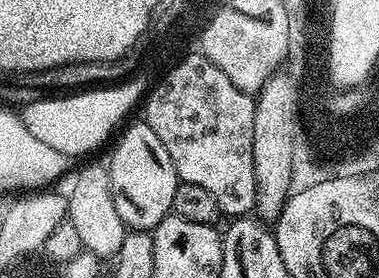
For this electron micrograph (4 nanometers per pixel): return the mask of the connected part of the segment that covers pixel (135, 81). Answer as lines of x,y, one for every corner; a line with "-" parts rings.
129,77
107,88
88,88
67,96
37,97
23,107
22,117
26,128
30,128
30,133
37,140
42,140
42,144
50,144
50,148
58,148
58,152
69,156
88,154
98,149
108,137
111,139
112,129
127,116
128,109
140,97
140,101
145,97
146,86
144,90
144,82
138,77

